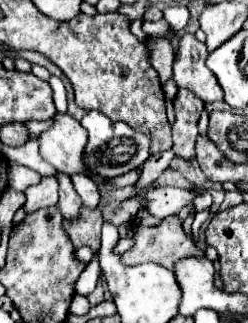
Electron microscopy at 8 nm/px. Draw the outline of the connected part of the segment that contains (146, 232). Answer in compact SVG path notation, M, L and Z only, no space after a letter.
M174 214L164 218L158 226L132 224L134 246L122 254L122 264L136 266L142 262L156 262L164 268L174 270L174 264L182 258L204 256L182 230L182 220Z

